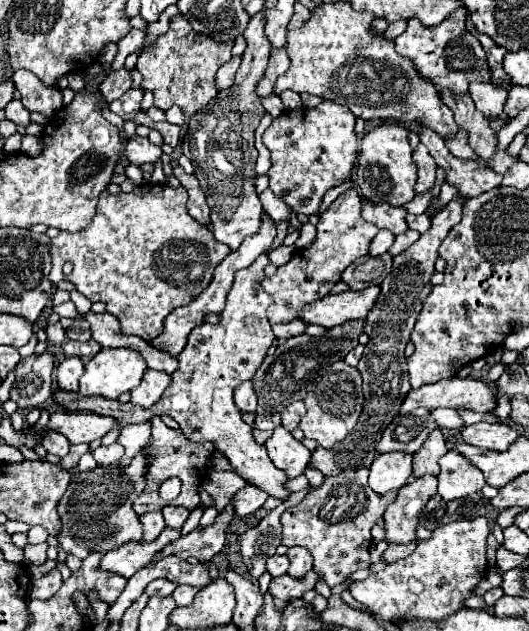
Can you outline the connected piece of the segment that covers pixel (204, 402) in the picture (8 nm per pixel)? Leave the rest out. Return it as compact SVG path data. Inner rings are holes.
M270 250L260 254L250 268L236 272L226 308L220 314L220 322L216 326L202 324L198 326L198 330L190 332L186 350L178 356L178 370L172 374L172 382L152 408L140 408L132 402L120 406L118 400L106 398L82 398L82 402L78 402L76 394L64 394L62 390L54 392L54 400L70 412L94 412L102 416L112 416L122 426L148 422L154 414L168 414L180 424L180 430L186 434L188 440L212 442L214 448L230 460L230 464L242 478L266 490L270 496L286 500L290 494L284 488L284 482L288 480L286 474L282 474L282 470L278 470L270 462L266 448L256 444L252 436L252 426L242 420L242 414L232 398L234 388L240 382L250 380L260 368L268 348L276 338L270 328L270 322L266 322L266 308L270 306L270 296L262 290L260 284L264 280L264 268L270 264L268 254Z

